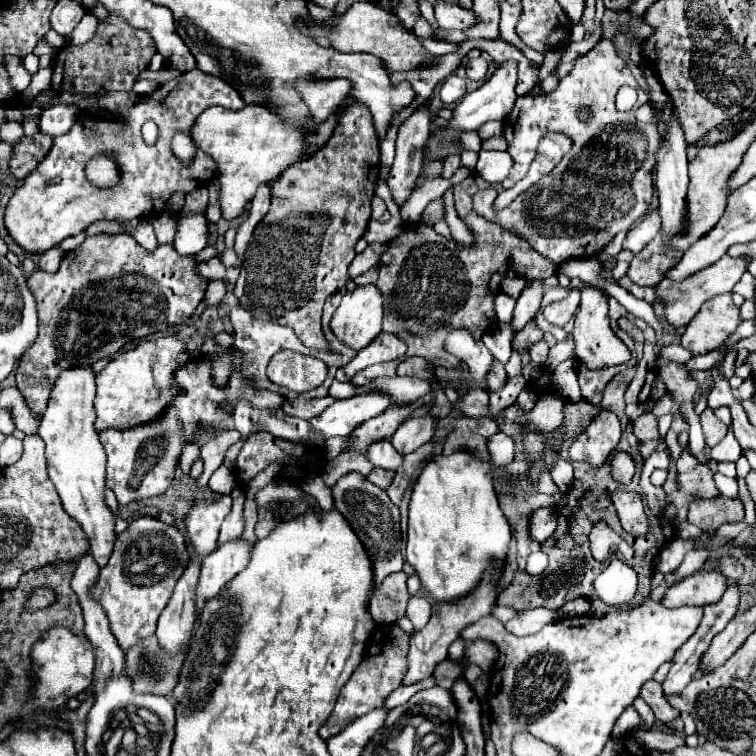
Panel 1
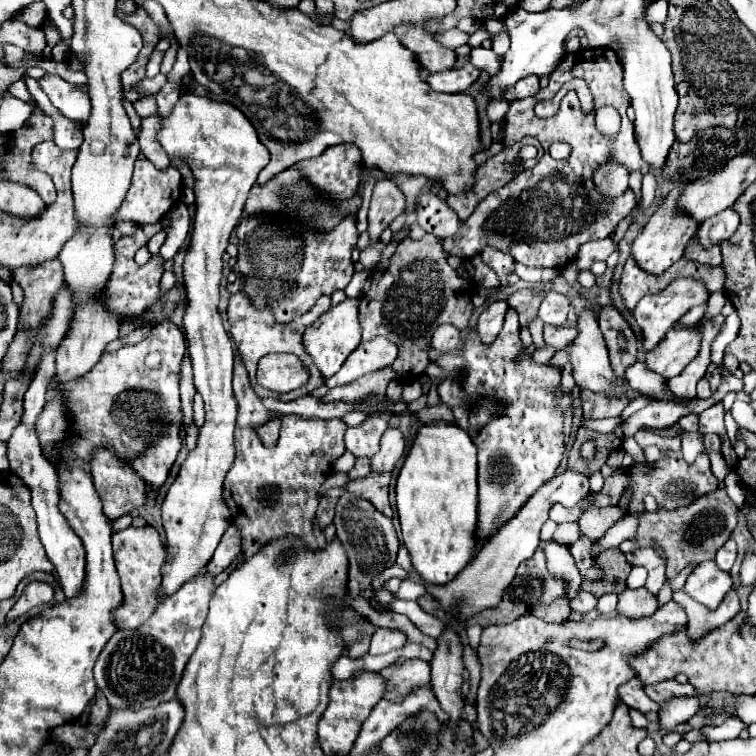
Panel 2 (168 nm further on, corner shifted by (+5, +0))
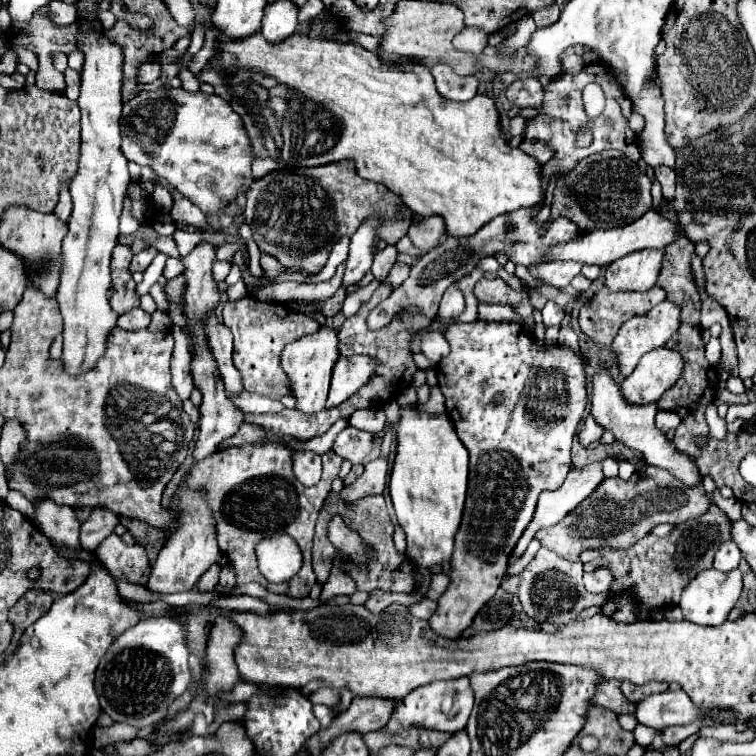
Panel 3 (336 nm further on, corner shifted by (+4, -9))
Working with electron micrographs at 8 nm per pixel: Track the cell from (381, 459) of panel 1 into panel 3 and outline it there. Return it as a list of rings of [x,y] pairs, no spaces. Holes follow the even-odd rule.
[[[347,425],[335,439],[333,451],[351,463],[363,463],[375,445],[375,435]]]

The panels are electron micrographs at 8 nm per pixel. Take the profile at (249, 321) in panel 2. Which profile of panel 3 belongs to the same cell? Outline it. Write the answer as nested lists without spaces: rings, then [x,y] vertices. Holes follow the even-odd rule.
[[[243,297],[225,303],[223,323],[231,329],[235,337],[233,361],[237,361],[237,369],[241,369],[245,389],[249,393],[257,393],[269,399],[283,399],[285,395],[293,395],[289,375],[281,367],[281,351],[287,343],[303,335],[315,333],[321,327],[317,319],[291,311],[285,303],[261,303],[251,297]]]

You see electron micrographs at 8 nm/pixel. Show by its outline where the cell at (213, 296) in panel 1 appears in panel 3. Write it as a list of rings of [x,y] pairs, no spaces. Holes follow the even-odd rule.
[[[341,263],[337,267],[337,273],[325,281],[325,283],[317,283],[317,285],[309,285],[309,283],[295,283],[295,281],[283,281],[283,283],[267,283],[263,287],[259,287],[257,291],[251,291],[249,297],[259,299],[259,301],[277,301],[277,303],[287,303],[291,299],[327,299],[331,297],[343,283],[343,275],[345,275],[345,263]]]

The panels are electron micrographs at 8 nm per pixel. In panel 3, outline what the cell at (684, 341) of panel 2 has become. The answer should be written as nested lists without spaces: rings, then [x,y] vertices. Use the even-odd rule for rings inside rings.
[[[657,347],[645,353],[637,369],[623,381],[623,395],[629,403],[657,401],[681,377],[685,361],[679,351]]]

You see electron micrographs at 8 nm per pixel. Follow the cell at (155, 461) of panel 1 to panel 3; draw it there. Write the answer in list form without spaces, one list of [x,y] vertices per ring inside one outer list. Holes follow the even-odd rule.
[[[97,505],[93,507],[89,519],[81,525],[81,547],[85,551],[95,551],[97,545],[109,537],[115,527],[119,525],[119,515],[113,513],[111,509]]]

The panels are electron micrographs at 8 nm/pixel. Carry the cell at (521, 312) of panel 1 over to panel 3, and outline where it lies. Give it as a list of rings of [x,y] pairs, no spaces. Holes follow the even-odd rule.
[[[477,319],[473,323],[451,323],[447,327],[447,331],[445,331],[445,339],[451,345],[451,353],[437,363],[437,377],[439,377],[439,387],[443,391],[443,395],[445,395],[447,415],[455,423],[457,435],[463,441],[463,445],[467,447],[467,451],[469,451],[469,489],[467,489],[465,513],[463,513],[461,529],[457,531],[457,541],[455,541],[455,551],[453,551],[453,561],[451,561],[451,567],[453,567],[451,583],[449,583],[447,591],[441,595],[437,611],[429,619],[431,629],[437,635],[447,637],[447,639],[459,639],[463,635],[463,631],[473,623],[473,617],[481,611],[481,607],[495,595],[495,591],[499,589],[499,585],[501,585],[501,581],[505,577],[509,553],[513,551],[513,545],[517,543],[517,539],[521,537],[521,533],[525,531],[529,521],[533,519],[539,495],[545,489],[549,489],[549,491],[559,489],[559,485],[565,481],[565,477],[567,477],[567,473],[571,469],[571,443],[573,443],[577,425],[579,425],[579,421],[583,417],[583,411],[585,411],[585,405],[587,405],[587,389],[585,389],[587,387],[587,377],[585,377],[585,371],[583,371],[583,363],[581,363],[581,359],[577,355],[573,355],[567,349],[561,349],[561,347],[552,349],[537,347],[533,343],[532,338],[531,333],[525,331],[525,327],[519,325],[519,323],[497,323],[497,321],[489,323],[489,321],[481,321],[481,319]]]

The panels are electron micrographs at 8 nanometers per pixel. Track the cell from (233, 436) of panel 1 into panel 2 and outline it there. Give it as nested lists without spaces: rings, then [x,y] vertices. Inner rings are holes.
[[[196,393],[193,399],[194,423],[198,428],[204,424],[204,402],[200,394]]]

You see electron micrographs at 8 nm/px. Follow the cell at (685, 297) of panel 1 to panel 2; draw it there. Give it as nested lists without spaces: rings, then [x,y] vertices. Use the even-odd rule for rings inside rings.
[[[678,278],[678,280],[674,280],[668,288],[664,288],[662,292],[644,296],[644,298],[636,304],[636,308],[632,310],[632,316],[634,316],[634,320],[636,320],[636,324],[638,324],[640,332],[642,332],[642,338],[644,338],[644,340],[642,340],[644,350],[656,348],[656,344],[664,338],[664,334],[672,328],[672,324],[678,322],[690,308],[706,302],[708,296],[710,296],[710,294],[708,294],[706,286],[704,286],[702,282],[698,282],[698,280],[692,280],[692,278]]]

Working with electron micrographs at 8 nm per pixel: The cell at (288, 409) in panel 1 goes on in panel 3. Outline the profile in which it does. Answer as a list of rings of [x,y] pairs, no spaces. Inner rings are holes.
[[[229,393],[229,399],[243,411],[243,413],[279,413],[285,409],[285,405],[281,401],[273,401],[273,399],[265,399],[265,397],[257,397],[253,393],[241,393],[241,397],[233,397]]]

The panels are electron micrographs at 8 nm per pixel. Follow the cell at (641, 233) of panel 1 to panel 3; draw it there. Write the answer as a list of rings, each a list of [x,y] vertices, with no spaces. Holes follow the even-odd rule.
[[[547,261],[543,265],[529,267],[529,269],[533,275],[543,279],[545,285],[563,289],[571,283],[571,279],[575,275],[581,273],[581,267],[583,267],[583,263],[577,263],[577,261]]]

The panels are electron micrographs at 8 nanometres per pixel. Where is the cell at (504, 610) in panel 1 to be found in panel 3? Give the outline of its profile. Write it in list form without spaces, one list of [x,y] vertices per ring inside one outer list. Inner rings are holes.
[[[459,677],[459,679],[451,679],[451,681],[435,681],[423,687],[413,689],[409,695],[405,695],[397,709],[393,711],[393,717],[389,719],[389,723],[383,727],[387,733],[395,735],[407,729],[433,729],[433,731],[449,731],[449,733],[457,733],[461,729],[465,729],[469,713],[471,713],[471,685],[469,685],[469,677]]]

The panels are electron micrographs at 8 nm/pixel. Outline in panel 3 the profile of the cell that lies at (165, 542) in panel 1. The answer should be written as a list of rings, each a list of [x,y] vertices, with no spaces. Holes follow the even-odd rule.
[[[109,535],[97,549],[95,555],[103,561],[109,573],[117,579],[143,585],[149,581],[151,563],[147,557],[147,547],[143,543],[127,545],[121,537]]]

